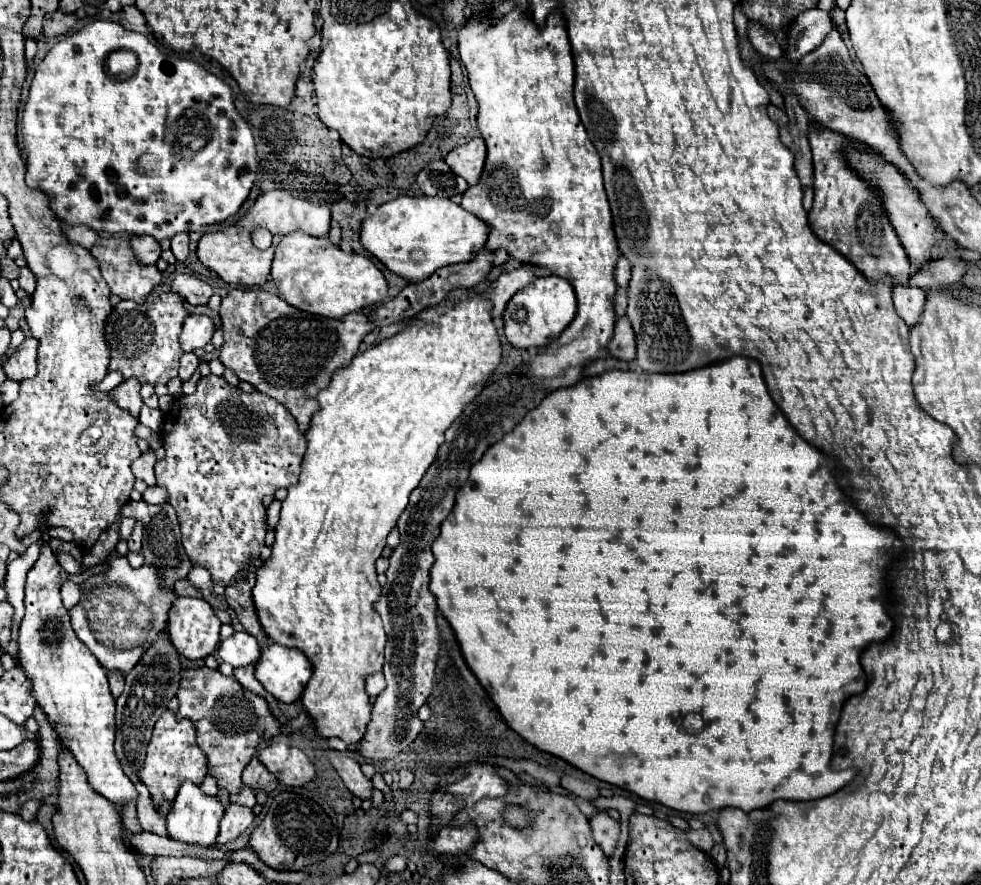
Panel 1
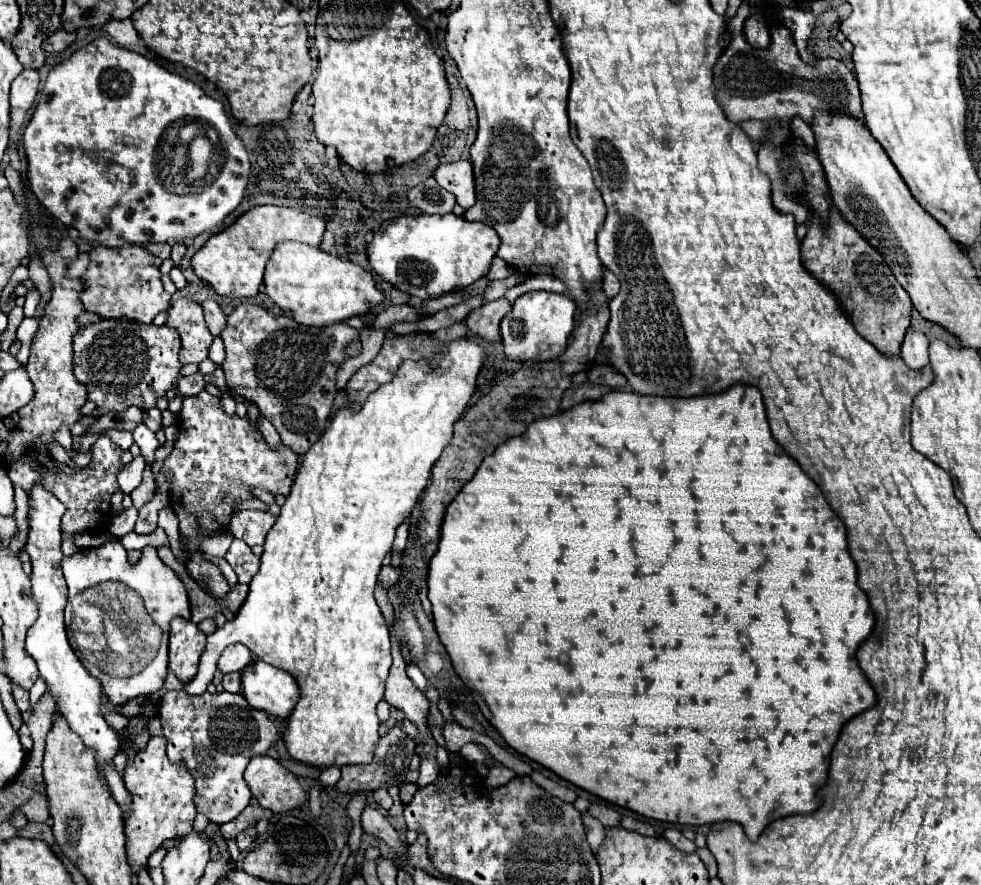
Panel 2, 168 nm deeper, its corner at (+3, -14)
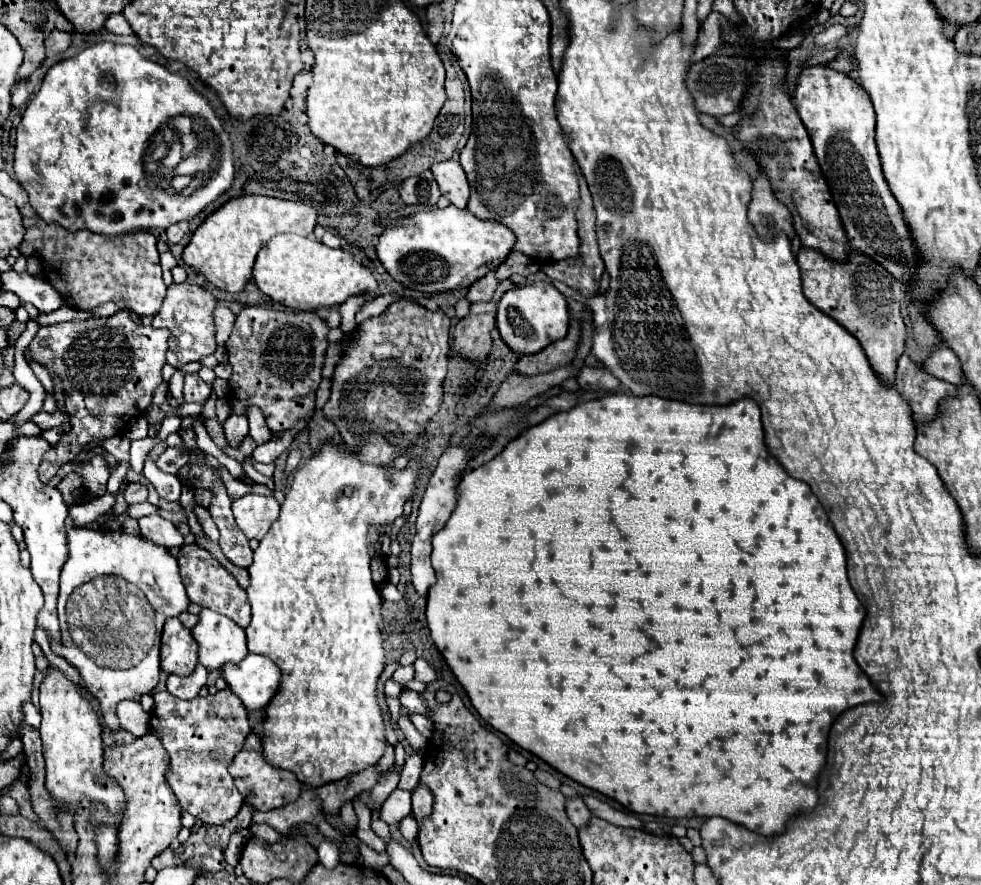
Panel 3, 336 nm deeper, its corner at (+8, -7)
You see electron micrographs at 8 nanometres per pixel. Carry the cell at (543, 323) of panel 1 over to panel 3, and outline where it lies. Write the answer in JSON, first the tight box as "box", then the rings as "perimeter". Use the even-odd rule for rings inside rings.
{"box":[497,282,569,354],"perimeter":[[[533,282],[511,288],[503,294],[497,308],[497,328],[503,342],[517,354],[537,354],[551,342],[563,340],[569,330],[567,298],[551,282]]]}

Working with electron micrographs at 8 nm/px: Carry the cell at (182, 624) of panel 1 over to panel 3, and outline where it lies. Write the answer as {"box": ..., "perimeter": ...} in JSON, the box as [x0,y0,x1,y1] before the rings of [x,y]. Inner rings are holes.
{"box":[161,618,197,676],"perimeter":[[[169,618],[161,638],[161,668],[169,674],[189,676],[197,666],[197,640],[179,618]]]}

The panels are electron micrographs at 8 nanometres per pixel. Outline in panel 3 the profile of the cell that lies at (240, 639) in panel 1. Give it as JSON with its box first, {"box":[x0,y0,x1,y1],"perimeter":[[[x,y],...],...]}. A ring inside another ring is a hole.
{"box":[191,608,249,668],"perimeter":[[[203,608],[199,624],[191,630],[199,642],[199,662],[205,668],[223,668],[229,662],[241,662],[249,650],[245,644],[245,632],[227,616]]]}

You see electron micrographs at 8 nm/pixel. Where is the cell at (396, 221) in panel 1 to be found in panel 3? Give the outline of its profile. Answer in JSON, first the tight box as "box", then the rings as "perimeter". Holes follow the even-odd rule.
{"box":[375,206,515,294],"perimeter":[[[447,206],[443,210],[435,208],[395,220],[393,226],[387,226],[379,236],[375,250],[393,280],[411,290],[435,294],[471,286],[491,268],[499,266],[509,256],[513,244],[515,234],[507,226],[479,220],[469,210]]]}

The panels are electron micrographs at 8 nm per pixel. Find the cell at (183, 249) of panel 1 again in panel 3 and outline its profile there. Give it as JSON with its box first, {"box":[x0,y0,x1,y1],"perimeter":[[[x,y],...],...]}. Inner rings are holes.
{"box":[165,222,189,244],"perimeter":[[[179,222],[179,224],[175,224],[175,226],[169,226],[169,228],[165,230],[165,234],[167,234],[167,238],[169,238],[171,244],[177,244],[177,242],[187,234],[187,230],[189,230],[189,224],[187,224],[187,222]]]}

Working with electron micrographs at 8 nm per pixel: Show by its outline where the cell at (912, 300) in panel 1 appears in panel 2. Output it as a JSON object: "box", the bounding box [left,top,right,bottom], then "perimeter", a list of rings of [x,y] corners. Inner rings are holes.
{"box":[902,329,928,369],"perimeter":[[[908,329],[902,343],[902,359],[910,369],[922,369],[928,365],[928,339],[926,335]]]}

